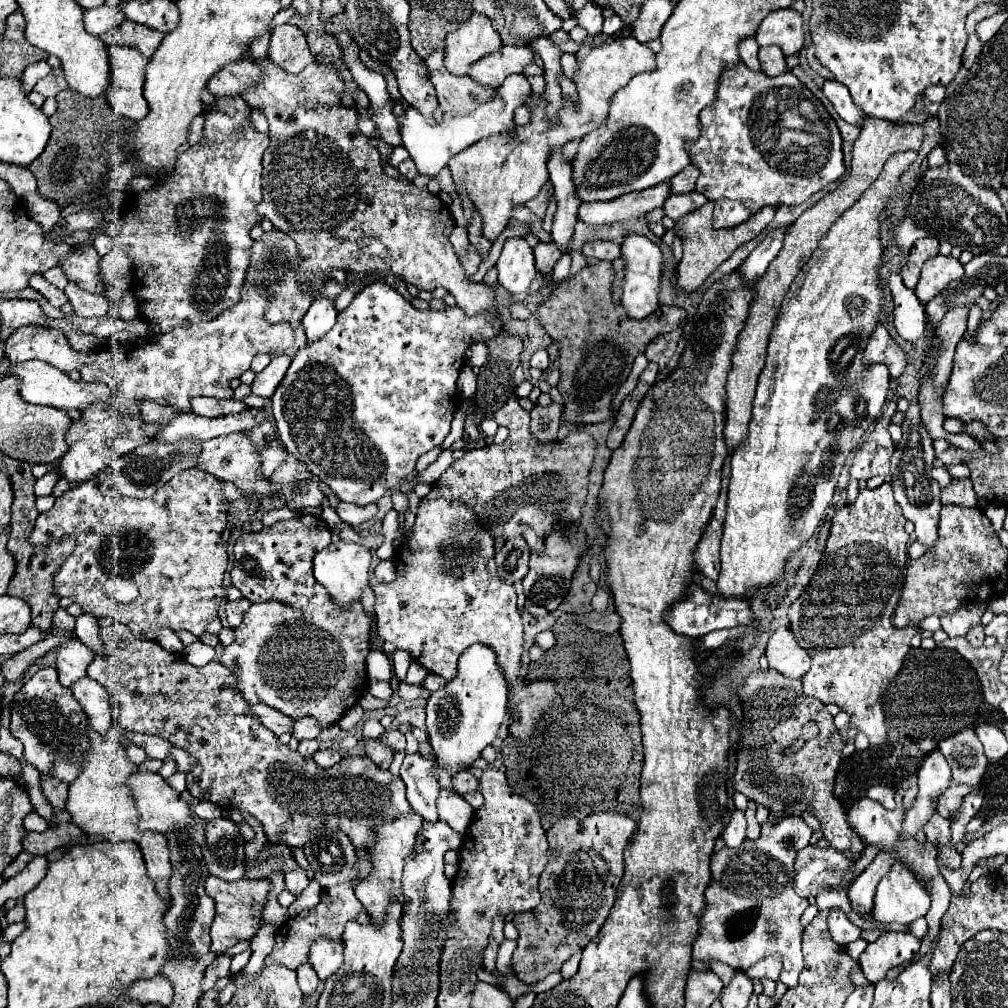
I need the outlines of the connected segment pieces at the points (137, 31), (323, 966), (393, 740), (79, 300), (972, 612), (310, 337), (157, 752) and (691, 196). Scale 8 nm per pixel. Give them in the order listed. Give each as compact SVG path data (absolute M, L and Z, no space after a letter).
M125 20L123 24L115 26L113 30L105 32L103 36L99 36L107 46L111 44L121 44L121 46L135 46L143 56L151 58L153 52L159 48L161 40L163 40L163 32L135 24L131 20Z
M325 938L315 940L315 944L311 944L309 962L315 968L319 980L325 982L343 966L343 944Z
M399 730L385 732L385 734L381 736L381 742L383 742L387 748L391 748L391 752L393 752L393 754L403 752L403 748L405 748L405 736L403 736Z
M73 282L67 284L65 294L67 294L67 298L69 298L69 302L71 302L71 306L73 306L73 310L75 310L77 316L85 316L85 318L95 316L95 318L101 318L101 316L105 316L105 314L109 312L109 308L111 308L109 300L105 300L103 296L89 294L89 292L81 290L81 288L79 288L77 284L73 284Z
M969 602L969 606L963 606L955 614L941 616L941 628L945 630L947 636L965 636L967 630L977 626L981 622L983 612L987 610L985 602Z
M327 298L315 300L301 320L307 342L315 342L315 340L323 338L333 328L335 318L337 318L337 310L333 306L333 300L327 300Z
M135 736L133 742L139 742L139 746L143 746L143 750L147 752L149 758L157 758L157 760L165 760L167 758L167 752L173 748L171 742L167 740L161 740L159 736Z
M669 192L667 202L663 204L663 210L665 210L665 214L669 218L673 218L677 222L681 216L685 216L685 214L701 208L705 202L707 202L707 198L701 192L689 192L689 194Z

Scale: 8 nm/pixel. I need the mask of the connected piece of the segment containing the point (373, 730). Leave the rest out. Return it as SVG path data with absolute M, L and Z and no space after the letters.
M367 720L363 724L363 736L367 736L367 738L379 738L383 732L385 732L385 728L381 726L379 720Z

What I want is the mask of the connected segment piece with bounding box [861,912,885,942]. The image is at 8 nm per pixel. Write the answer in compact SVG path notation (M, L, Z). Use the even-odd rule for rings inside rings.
M869 912L867 916L863 916L863 918L865 918L865 920L871 920L873 926L871 926L871 928L863 928L863 930L861 930L861 938L867 940L867 942L875 942L875 940L885 932L885 924L877 924L877 920L873 920L871 912Z

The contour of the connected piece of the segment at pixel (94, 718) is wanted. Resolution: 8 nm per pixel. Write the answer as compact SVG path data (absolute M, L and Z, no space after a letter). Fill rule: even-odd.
M89 676L77 680L73 684L73 696L77 698L77 702L83 706L85 714L89 716L89 724L99 732L105 734L115 726L115 702L109 698L107 690L103 690L103 686L99 686L95 680L91 680Z

